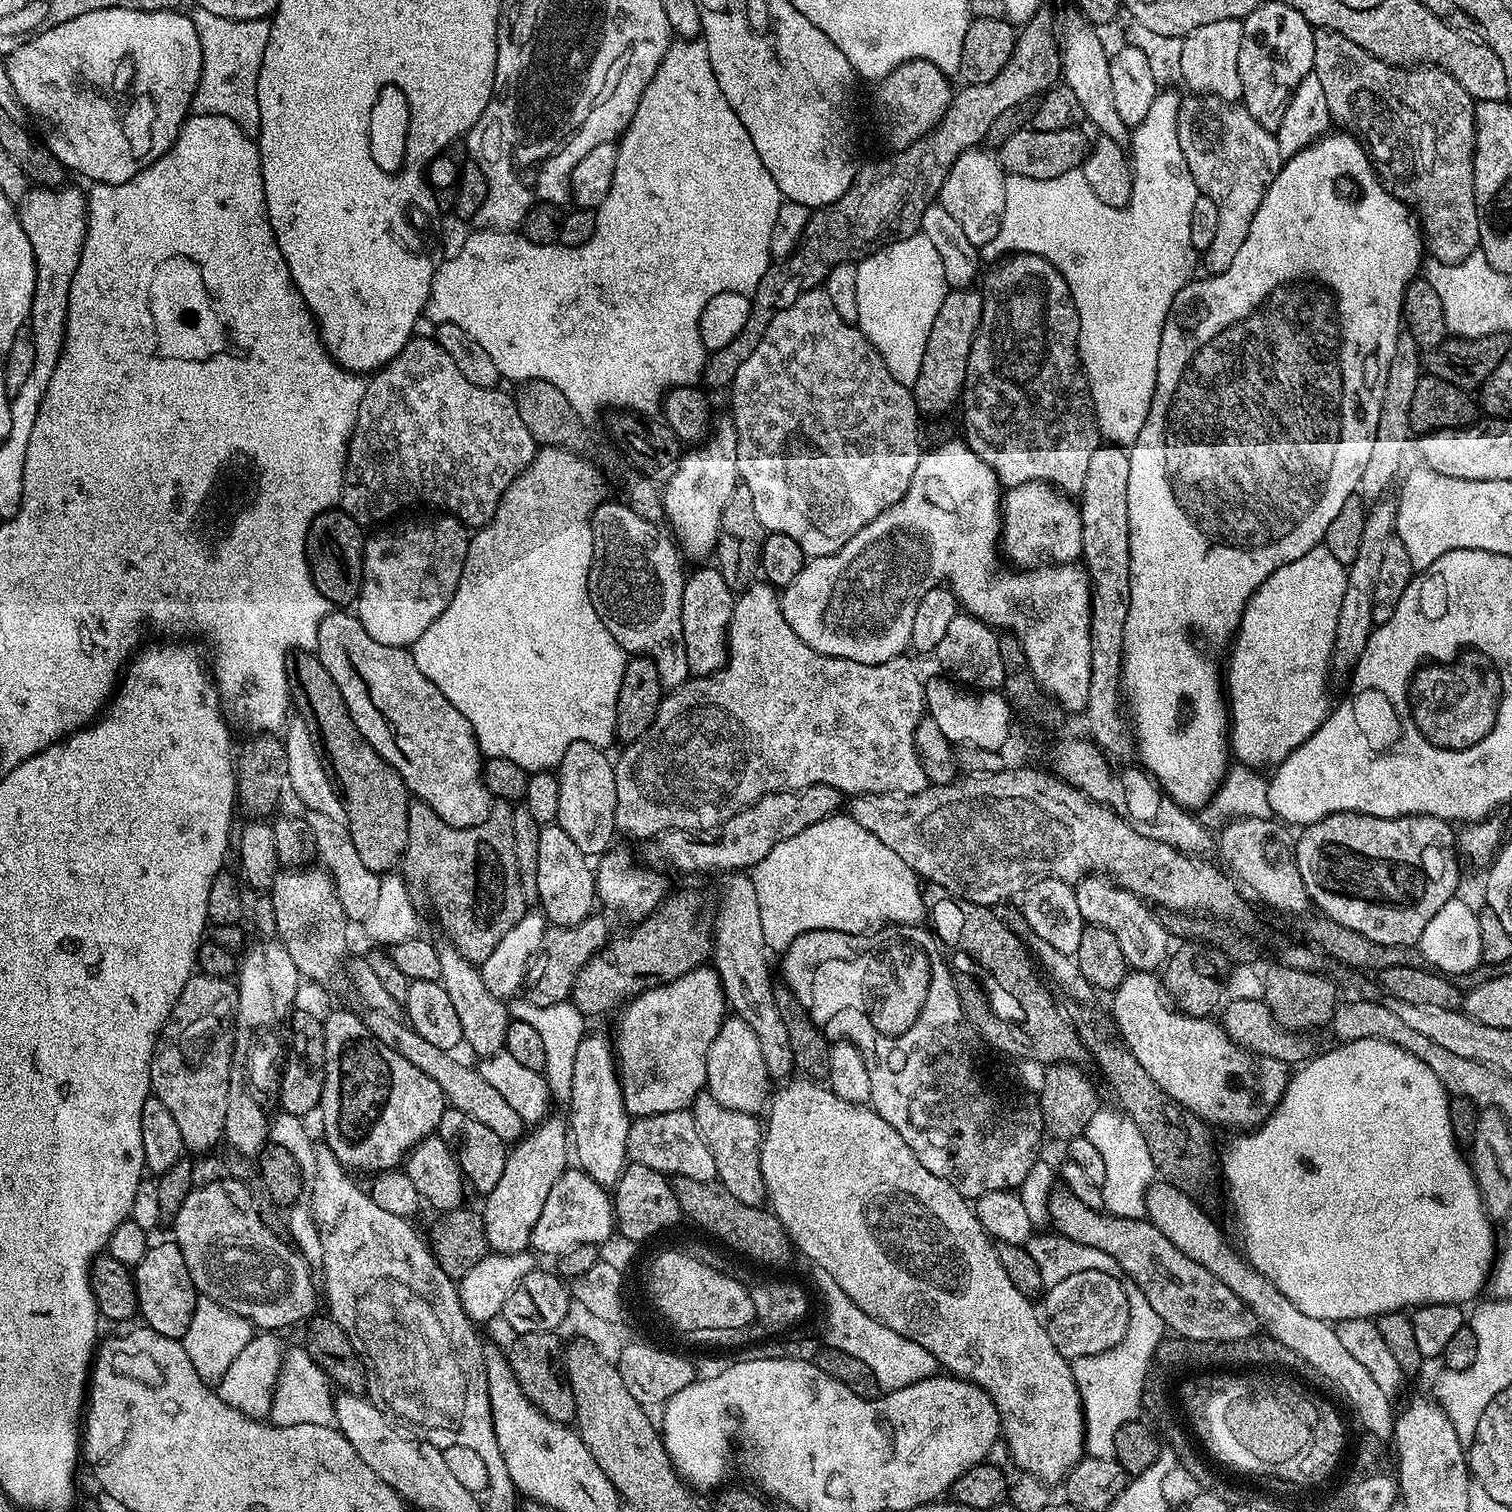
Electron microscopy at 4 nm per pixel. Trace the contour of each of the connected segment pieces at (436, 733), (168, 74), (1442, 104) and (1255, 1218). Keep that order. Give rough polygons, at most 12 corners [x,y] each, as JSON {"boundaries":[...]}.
{"boundaries":[[[348,610],[314,649],[354,726],[455,828],[490,818],[470,722]],[[90,10],[7,53],[69,173],[171,150],[202,42],[180,10]],[[1314,31],[1328,115],[1443,264],[1480,246],[1476,104]],[[1349,1040],[1218,1156],[1310,1318],[1467,1305],[1498,1248],[1434,1070]]]}

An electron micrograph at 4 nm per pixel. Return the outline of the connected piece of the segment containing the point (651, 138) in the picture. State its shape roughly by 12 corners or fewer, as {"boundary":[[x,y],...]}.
{"boundary":[[669,44],[581,248],[480,228],[433,325],[583,418],[703,377],[810,212]]}

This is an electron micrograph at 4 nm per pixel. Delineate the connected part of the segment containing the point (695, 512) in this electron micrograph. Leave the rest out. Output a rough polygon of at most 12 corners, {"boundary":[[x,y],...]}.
{"boundary":[[731,415],[689,447],[662,488],[688,562],[715,553],[741,483]]}

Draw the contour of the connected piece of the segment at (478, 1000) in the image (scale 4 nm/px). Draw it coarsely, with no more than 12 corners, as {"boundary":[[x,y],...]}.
{"boundary":[[454,945],[439,982],[480,1058],[504,1051],[509,1005]]}

